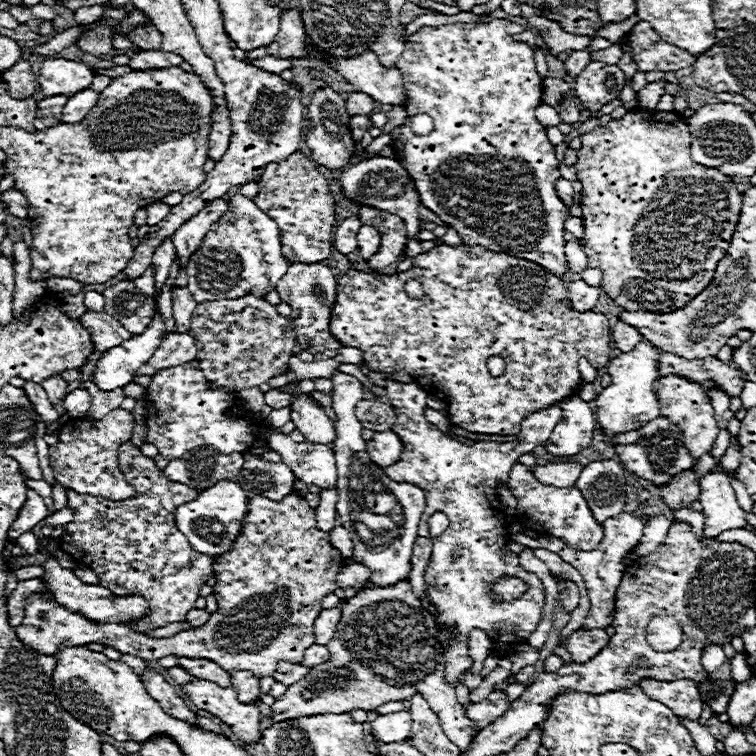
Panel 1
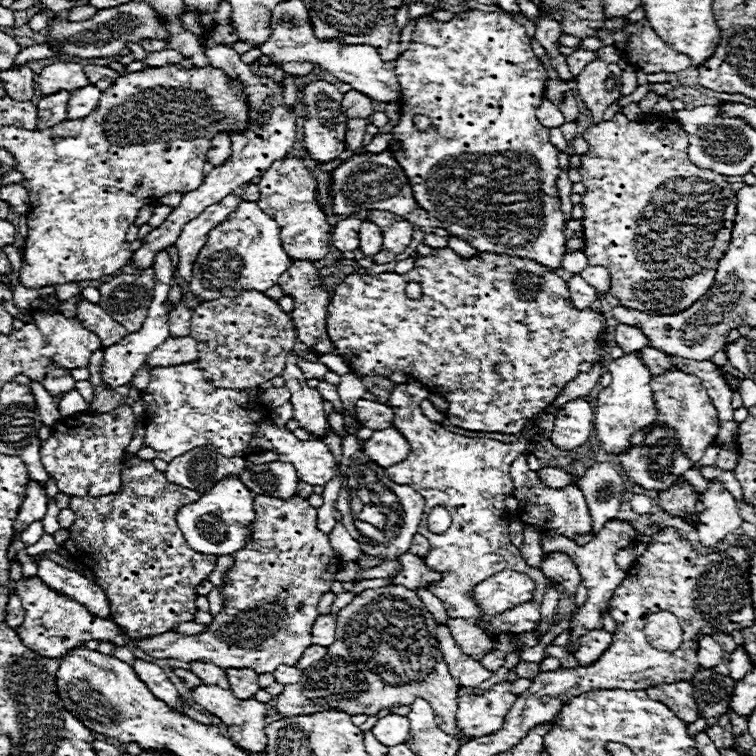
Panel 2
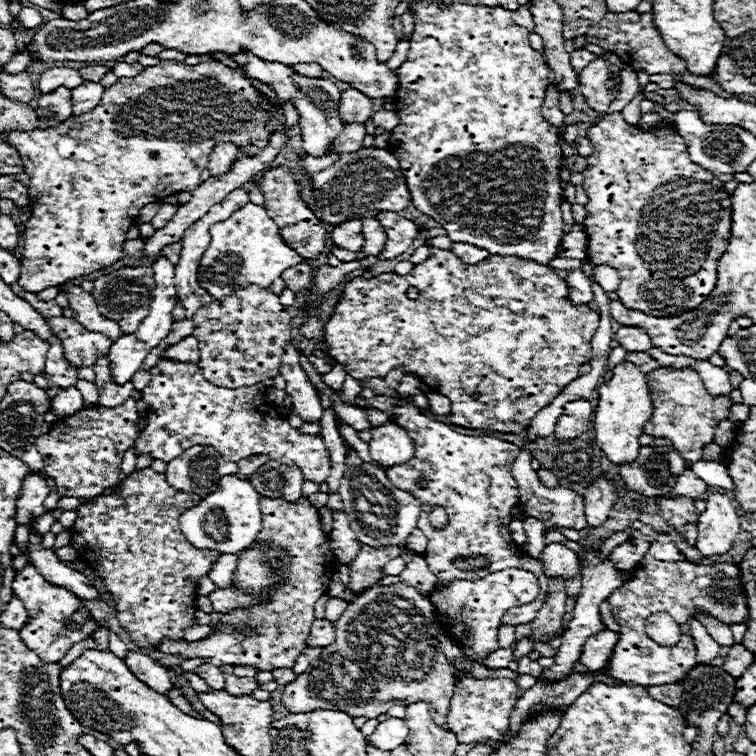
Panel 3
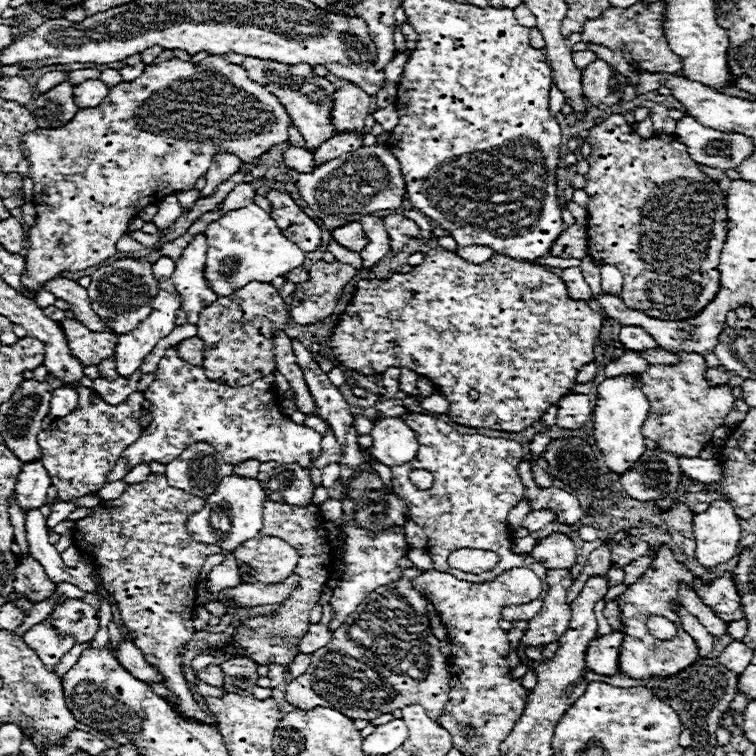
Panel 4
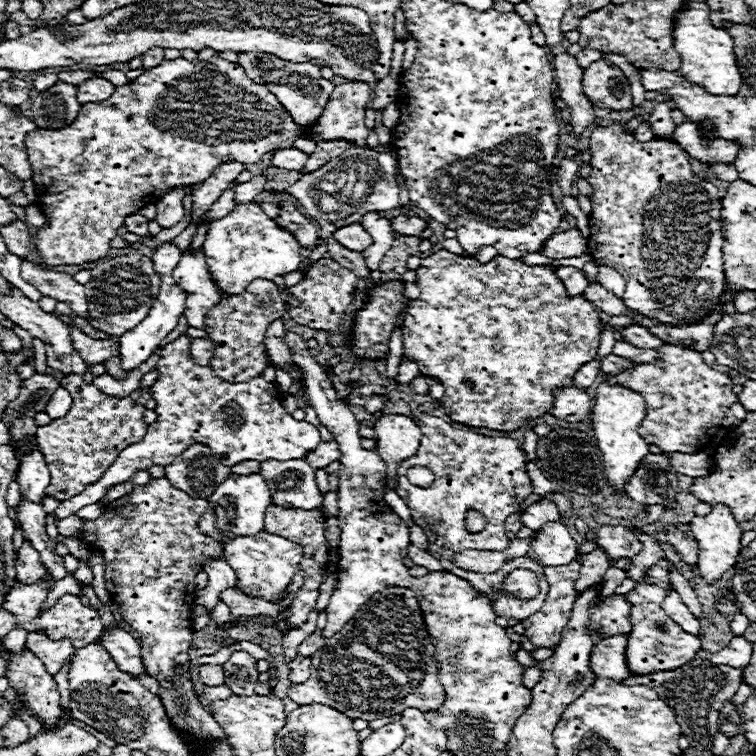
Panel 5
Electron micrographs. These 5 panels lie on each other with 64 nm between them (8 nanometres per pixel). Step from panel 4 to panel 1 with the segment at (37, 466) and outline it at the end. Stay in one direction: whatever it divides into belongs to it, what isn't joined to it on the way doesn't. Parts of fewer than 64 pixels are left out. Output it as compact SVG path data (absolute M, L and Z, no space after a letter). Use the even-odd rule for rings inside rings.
M28 490L26 496L28 496L28 500L24 502L24 508L20 508L20 516L14 520L14 524L8 532L8 540L16 540L20 534L34 528L38 522L42 522L48 516L44 498L36 490Z

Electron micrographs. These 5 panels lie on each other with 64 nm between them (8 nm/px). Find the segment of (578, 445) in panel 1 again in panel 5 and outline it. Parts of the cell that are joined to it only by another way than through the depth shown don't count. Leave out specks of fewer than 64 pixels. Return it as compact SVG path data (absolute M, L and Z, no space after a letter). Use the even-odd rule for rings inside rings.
M576 386L556 388L554 390L554 406L550 414L566 422L580 422L592 412L592 398Z

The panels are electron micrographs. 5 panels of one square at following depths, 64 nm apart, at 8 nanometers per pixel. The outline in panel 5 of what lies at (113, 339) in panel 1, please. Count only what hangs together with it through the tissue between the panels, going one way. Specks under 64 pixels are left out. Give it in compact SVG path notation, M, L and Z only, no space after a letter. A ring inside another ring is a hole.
M22 260L20 274L26 282L36 286L44 296L50 296L56 302L66 302L74 310L74 314L86 316L88 300L84 294L84 286L78 284L70 274L54 272L50 268L44 268L28 260Z

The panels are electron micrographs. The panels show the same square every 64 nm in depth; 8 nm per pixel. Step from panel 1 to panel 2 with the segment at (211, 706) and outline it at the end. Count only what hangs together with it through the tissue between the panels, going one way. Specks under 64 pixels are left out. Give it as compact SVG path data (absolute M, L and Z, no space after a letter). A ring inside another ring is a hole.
M202 684L198 688L192 690L192 698L196 704L200 704L202 708L206 708L208 712L212 712L214 716L218 716L226 726L228 726L229 737L244 752L266 752L266 704L258 702L254 698L246 698L246 700L238 700L232 696L230 690L218 688L218 686L208 686Z

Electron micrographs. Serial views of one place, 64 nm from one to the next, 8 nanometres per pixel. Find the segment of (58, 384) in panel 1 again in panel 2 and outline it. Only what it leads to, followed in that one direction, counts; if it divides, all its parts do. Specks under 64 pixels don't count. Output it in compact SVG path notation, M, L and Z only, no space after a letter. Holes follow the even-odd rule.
M50 364L50 366L48 366L46 376L44 376L44 380L42 380L44 388L46 388L52 396L62 394L62 392L66 392L66 390L72 390L72 388L74 388L74 382L76 382L76 380L70 376L70 370L58 368L56 364Z

